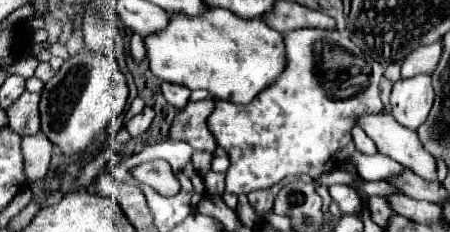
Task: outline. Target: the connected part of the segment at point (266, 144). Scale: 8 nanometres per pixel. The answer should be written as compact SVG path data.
M296 29L282 35L286 49L286 69L276 77L262 93L248 105L230 101L216 101L214 113L208 117L208 129L214 133L218 147L230 155L230 167L226 173L226 191L240 195L256 189L268 189L288 175L310 175L316 179L324 171L324 163L344 161L352 157L358 165L360 177L366 181L388 181L402 175L404 167L392 167L390 157L366 157L354 149L350 141L350 129L356 125L356 117L362 113L376 113L384 105L380 101L378 85L384 67L372 57L366 57L348 37L336 29Z

